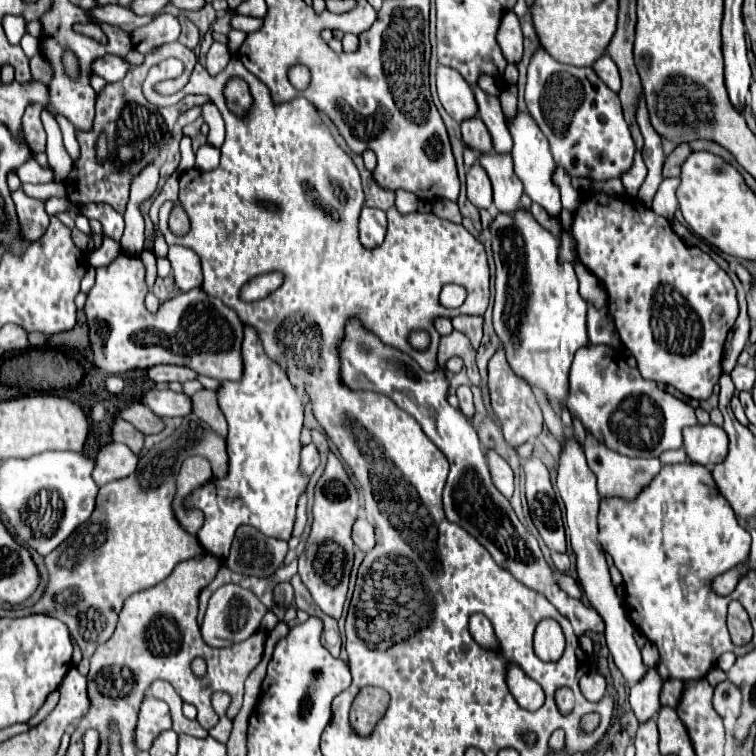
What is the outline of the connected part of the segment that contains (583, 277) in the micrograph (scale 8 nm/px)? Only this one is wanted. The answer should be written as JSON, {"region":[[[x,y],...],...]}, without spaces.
{"region":[[[580,262],[574,264],[574,270],[576,270],[578,282],[580,282],[580,296],[588,304],[594,304],[596,308],[602,308],[606,304],[606,292],[602,288],[602,282],[592,272],[588,272],[586,266],[580,264]]]}

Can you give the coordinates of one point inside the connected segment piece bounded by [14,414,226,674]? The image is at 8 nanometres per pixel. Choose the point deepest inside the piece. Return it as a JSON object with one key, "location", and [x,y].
{"location":[132,541]}

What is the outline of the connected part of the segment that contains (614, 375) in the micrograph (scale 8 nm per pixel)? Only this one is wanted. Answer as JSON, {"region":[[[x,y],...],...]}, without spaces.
{"region":[[[588,346],[576,352],[570,370],[570,396],[566,400],[566,408],[570,410],[572,418],[578,418],[586,432],[590,432],[598,442],[628,458],[658,458],[666,450],[682,448],[682,430],[698,424],[694,408],[660,390],[654,380],[642,378],[638,368],[630,368],[626,364],[624,354],[608,346]]]}

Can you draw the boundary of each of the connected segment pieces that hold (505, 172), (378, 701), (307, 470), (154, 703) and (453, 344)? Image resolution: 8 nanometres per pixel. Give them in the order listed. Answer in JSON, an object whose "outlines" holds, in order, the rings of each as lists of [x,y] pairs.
{"outlines":[[[[480,156],[480,164],[486,168],[494,188],[494,208],[504,214],[514,214],[520,208],[522,184],[514,174],[510,156]]],[[[366,686],[358,692],[350,708],[350,726],[358,736],[368,736],[388,708],[388,692]]],[[[314,444],[304,446],[302,452],[300,452],[300,472],[302,472],[302,476],[310,476],[316,470],[318,462],[320,462],[320,458],[318,458],[316,446]]],[[[146,694],[142,704],[140,704],[140,712],[138,712],[136,748],[138,750],[150,750],[152,740],[162,730],[170,730],[170,728],[172,728],[172,720],[170,720],[168,704],[162,700],[154,700],[154,696]]],[[[452,332],[448,336],[442,336],[440,338],[440,348],[438,348],[438,364],[446,364],[448,358],[452,356],[460,356],[464,360],[464,366],[468,370],[468,378],[474,386],[482,386],[482,380],[480,380],[480,374],[478,374],[478,368],[476,368],[476,362],[474,362],[474,356],[476,356],[476,350],[472,348],[470,340],[460,334],[460,332]]]]}

